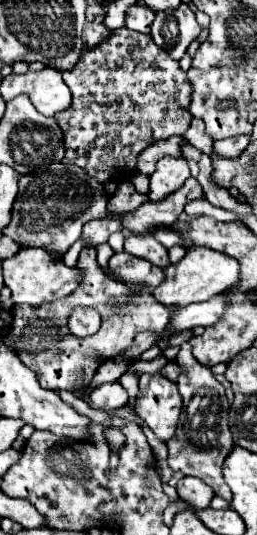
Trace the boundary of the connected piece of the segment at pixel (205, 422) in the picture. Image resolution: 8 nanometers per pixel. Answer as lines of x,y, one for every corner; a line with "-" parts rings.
184,342
180,346
180,352
176,356
176,364
182,368
182,374
176,380
176,384
178,384
180,396
184,400
184,406
182,406
182,414
180,414
180,422
178,422
178,430
176,430
174,440
166,442
168,452
170,452
168,464
176,472
190,474
190,476
204,480
214,490
216,496
220,496
228,504
232,504
232,492
224,484
224,478
222,478
222,462
234,444
232,434
230,434
230,426
228,426
230,404
228,404
226,394
224,394
224,386
214,378
210,368
206,368
204,364
200,364
192,356
190,342

